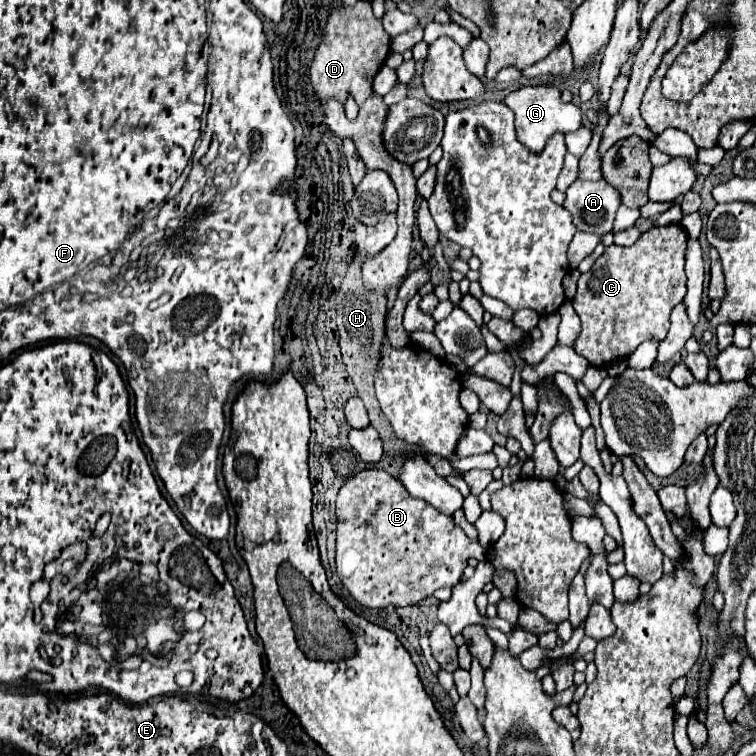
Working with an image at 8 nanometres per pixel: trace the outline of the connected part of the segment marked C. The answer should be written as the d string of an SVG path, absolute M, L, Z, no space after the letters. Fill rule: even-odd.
M667 224L661 228L651 228L639 236L633 246L609 246L603 256L593 264L593 268L581 274L577 284L577 294L573 298L573 308L581 318L581 334L575 340L575 352L589 360L591 366L607 368L613 362L627 358L645 340L663 340L669 330L671 310L685 298L685 250L687 234L681 224Z

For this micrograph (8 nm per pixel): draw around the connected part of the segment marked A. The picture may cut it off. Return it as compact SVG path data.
M575 180L565 192L563 208L571 212L573 224L581 232L607 234L613 228L619 204L619 192L605 180Z

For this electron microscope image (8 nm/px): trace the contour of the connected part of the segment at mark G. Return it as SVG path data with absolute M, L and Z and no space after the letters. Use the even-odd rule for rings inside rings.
M525 86L525 88L519 88L511 94L507 94L507 98L503 102L515 114L517 138L533 152L541 152L547 138L551 138L551 134L555 134L555 132L567 134L567 132L579 130L583 126L579 108L575 104L565 104L561 100L561 92L555 86Z

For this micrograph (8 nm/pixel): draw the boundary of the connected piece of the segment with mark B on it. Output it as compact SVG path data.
M371 468L349 478L337 496L337 576L351 596L367 608L385 606L411 606L431 596L439 588L453 588L467 566L469 558L486 560L486 550L478 540L471 540L453 522L451 516L443 516L431 508L425 500L413 498L403 484L383 470Z

